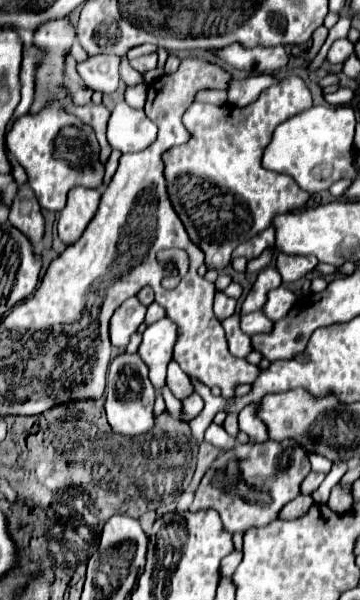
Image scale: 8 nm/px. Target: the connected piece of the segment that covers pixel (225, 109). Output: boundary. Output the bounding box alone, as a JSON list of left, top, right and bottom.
[162,75,310,269]

